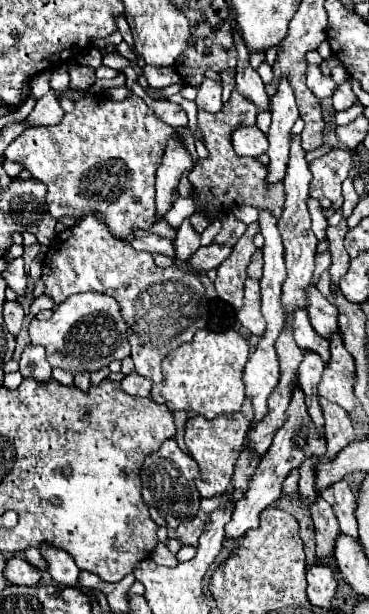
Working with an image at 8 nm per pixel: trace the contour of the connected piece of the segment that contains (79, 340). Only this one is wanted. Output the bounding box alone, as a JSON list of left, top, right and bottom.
[28,293,130,375]

